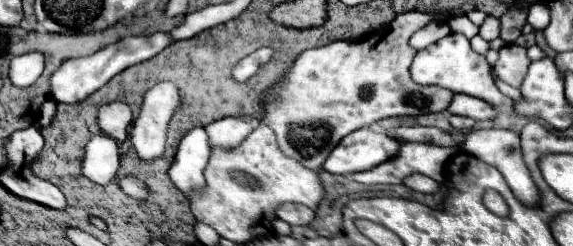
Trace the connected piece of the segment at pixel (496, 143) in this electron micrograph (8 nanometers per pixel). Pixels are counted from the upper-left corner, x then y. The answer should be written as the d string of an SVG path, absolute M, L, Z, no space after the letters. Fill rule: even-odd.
M472 129L468 133L462 135L462 149L470 155L474 155L476 159L496 167L502 175L504 175L504 181L508 183L508 187L512 189L514 197L524 203L526 207L536 207L540 203L540 191L536 187L536 183L532 181L530 177L530 171L522 159L522 145L520 145L520 135L514 133L514 131L508 131L508 129ZM526 201L536 201L534 205L526 203Z

